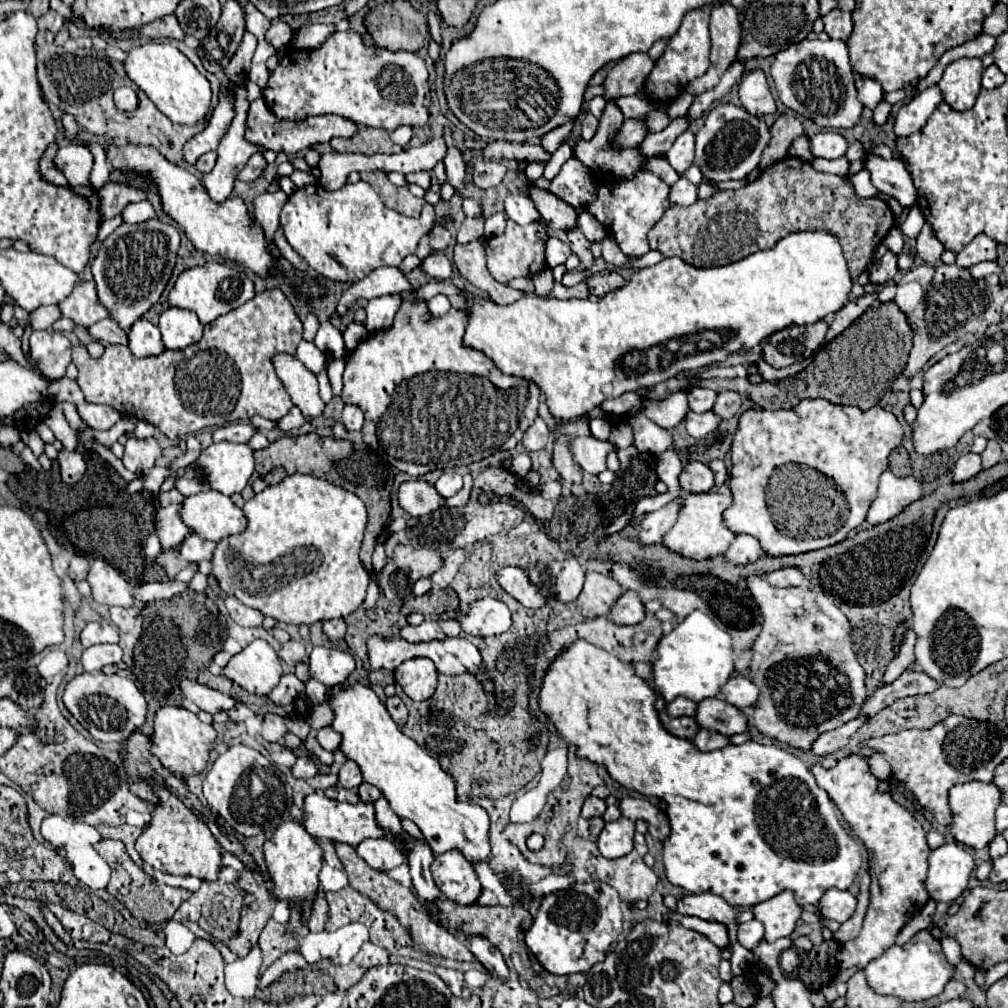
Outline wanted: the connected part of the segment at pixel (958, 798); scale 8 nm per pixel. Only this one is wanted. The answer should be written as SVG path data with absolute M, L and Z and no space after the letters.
M971 781L949 789L949 807L953 813L951 835L955 837L955 841L973 849L987 847L995 837L995 809L999 803L1001 803L1001 791L993 783Z

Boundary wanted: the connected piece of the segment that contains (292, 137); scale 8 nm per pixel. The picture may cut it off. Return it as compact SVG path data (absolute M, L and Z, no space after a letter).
M257 99L251 103L249 109L249 119L247 119L247 137L253 143L261 143L265 145L265 149L273 149L275 153L285 151L287 155L293 155L305 147L311 147L315 143L325 143L331 141L333 137L343 137L349 139L359 131L359 125L353 123L351 119L345 119L341 115L321 115L321 117L309 117L305 121L277 121L277 117L273 117L273 113L269 113L267 105L263 99Z

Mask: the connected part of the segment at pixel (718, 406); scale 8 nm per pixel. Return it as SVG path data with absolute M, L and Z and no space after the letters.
M723 391L717 395L717 401L713 405L713 413L721 419L731 419L741 409L741 395L735 391Z

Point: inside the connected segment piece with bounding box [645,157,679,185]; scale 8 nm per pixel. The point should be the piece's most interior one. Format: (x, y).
(658, 166)

